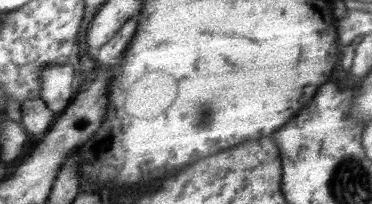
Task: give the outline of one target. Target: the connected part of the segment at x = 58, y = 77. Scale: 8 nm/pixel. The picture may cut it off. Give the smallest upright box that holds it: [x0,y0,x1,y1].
[42,64,75,116]

